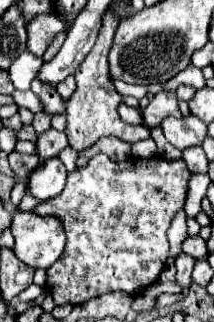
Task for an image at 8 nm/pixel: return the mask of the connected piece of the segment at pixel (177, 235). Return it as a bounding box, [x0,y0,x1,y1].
[168,209,188,259]

